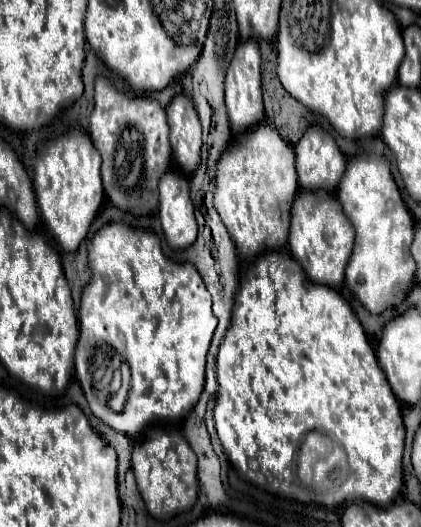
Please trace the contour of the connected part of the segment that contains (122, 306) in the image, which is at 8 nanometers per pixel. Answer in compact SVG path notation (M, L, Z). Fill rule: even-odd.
M109 223L99 229L89 245L89 265L93 277L83 291L79 307L81 337L75 349L75 373L91 413L125 435L137 435L153 419L187 417L203 391L205 355L217 327L211 299L199 271L193 265L169 261L153 231L133 231L125 223ZM119 361L125 361L131 369L131 389L125 397L117 395L121 385L121 379L115 375Z

